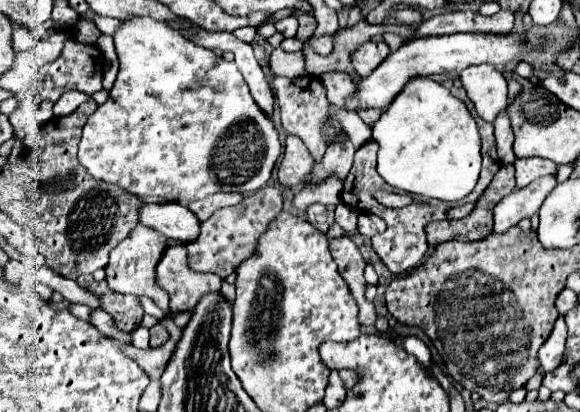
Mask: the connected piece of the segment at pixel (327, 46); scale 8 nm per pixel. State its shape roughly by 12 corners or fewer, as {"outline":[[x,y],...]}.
{"outline":[[331,35],[309,37],[305,43],[311,45],[319,55],[333,51]]}

